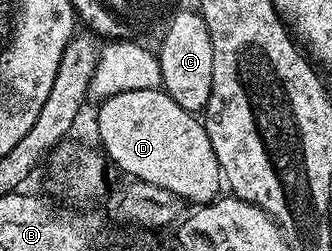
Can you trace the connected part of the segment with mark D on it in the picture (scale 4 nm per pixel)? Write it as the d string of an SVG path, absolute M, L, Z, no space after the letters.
M163 87L126 90L122 94L114 94L99 101L97 108L100 108L96 112L96 132L100 135L101 144L99 147L111 163L113 160L128 175L125 177L141 180L162 190L170 190L170 194L192 206L210 204L221 195L222 173L214 154L214 146L210 146L210 138L204 129L203 119L182 110L182 106L178 106L178 102L174 102L174 98L170 98Z

